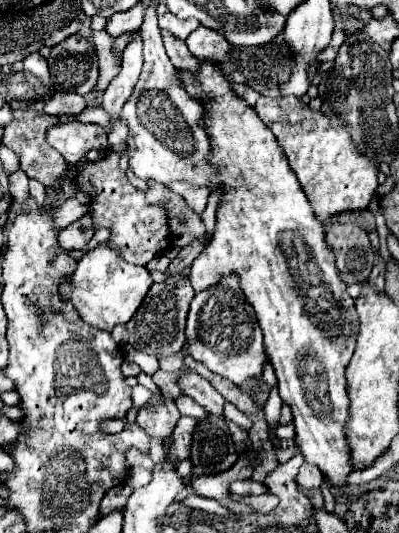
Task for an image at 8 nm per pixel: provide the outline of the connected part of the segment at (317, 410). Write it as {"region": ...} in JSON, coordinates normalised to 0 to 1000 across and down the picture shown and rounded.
{"region":[[[519,113],[504,120],[504,131],[494,139],[454,135],[454,150],[479,184],[499,184],[519,195],[514,236],[534,278],[529,300],[549,319],[549,330],[539,338],[549,338],[549,349],[564,356],[544,390],[539,435],[509,477],[479,495],[474,525],[479,533],[489,533],[489,548],[504,548],[514,537],[539,533],[559,518],[599,518],[609,552],[619,567],[639,578],[639,593],[664,627],[664,664],[689,690],[699,713],[699,743],[734,773],[744,811],[739,829],[754,841],[764,863],[774,871],[789,871],[840,919],[860,923],[875,912],[875,889],[900,882],[880,863],[870,826],[880,754],[865,713],[865,690],[885,668],[900,627],[900,600],[885,578],[885,559],[870,552],[870,533],[850,525],[840,477],[830,473],[830,465],[820,465],[815,424],[789,413],[779,379],[754,356],[739,326],[724,319],[719,296],[709,293],[709,281],[699,278],[684,248],[654,229],[654,221],[614,188],[594,184],[544,124]]]}

